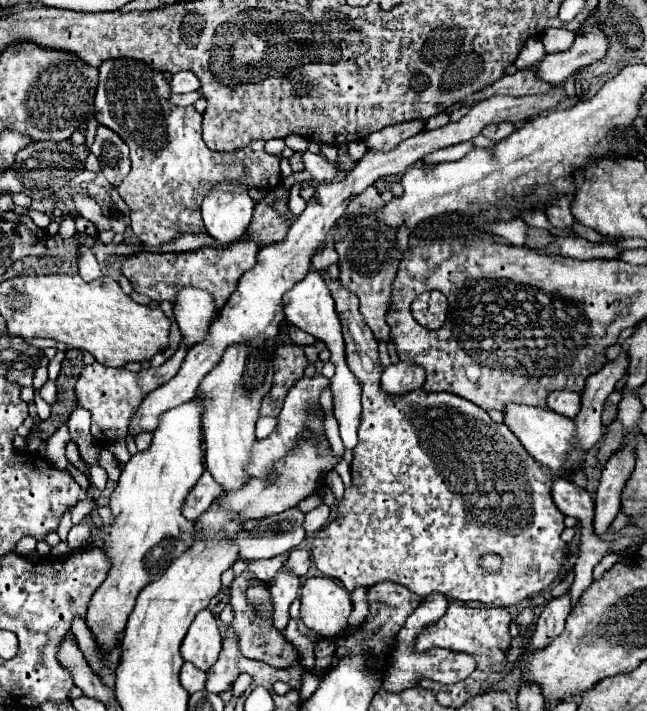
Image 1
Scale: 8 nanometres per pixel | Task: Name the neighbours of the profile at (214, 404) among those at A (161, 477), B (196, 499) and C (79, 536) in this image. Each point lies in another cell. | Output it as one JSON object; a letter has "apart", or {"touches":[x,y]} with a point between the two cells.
{"A":{"touches":[202,430]},"B":{"touches":[215,481]},"C":"apart"}

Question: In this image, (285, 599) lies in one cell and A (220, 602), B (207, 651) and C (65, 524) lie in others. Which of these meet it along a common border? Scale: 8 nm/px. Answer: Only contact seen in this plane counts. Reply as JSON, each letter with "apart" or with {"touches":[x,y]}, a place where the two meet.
{"A":"apart","B":"apart","C":"apart"}

